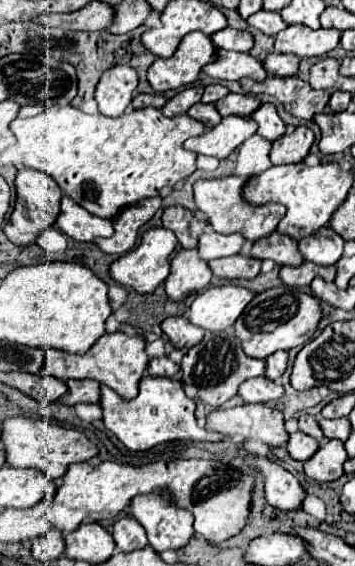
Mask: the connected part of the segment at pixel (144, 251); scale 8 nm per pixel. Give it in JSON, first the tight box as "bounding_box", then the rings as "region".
{"bounding_box":[109,227,181,295],"region":[[[163,227],[149,229],[149,231],[143,233],[141,243],[135,249],[131,249],[125,255],[121,255],[119,259],[115,259],[109,265],[109,273],[111,273],[113,281],[119,283],[119,285],[123,285],[123,287],[135,289],[141,295],[153,293],[167,279],[169,269],[171,269],[171,259],[177,255],[179,249],[181,249],[179,241],[177,241],[175,233],[171,233],[169,229],[163,229]]]}

